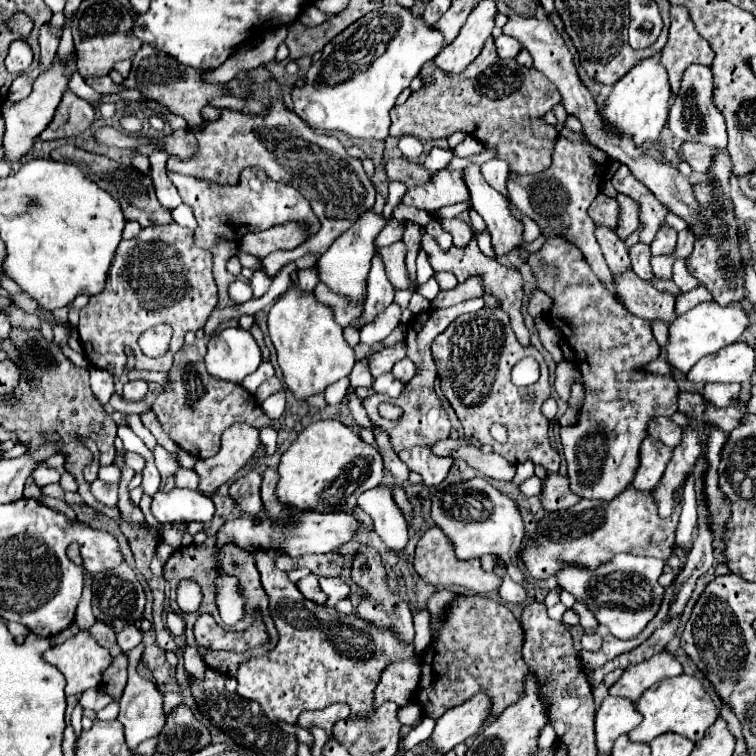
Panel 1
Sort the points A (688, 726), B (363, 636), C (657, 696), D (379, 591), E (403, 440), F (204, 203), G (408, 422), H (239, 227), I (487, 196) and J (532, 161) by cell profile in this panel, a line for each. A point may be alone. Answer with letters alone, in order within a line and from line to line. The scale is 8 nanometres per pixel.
A C
B
D
E G
F H
I
J

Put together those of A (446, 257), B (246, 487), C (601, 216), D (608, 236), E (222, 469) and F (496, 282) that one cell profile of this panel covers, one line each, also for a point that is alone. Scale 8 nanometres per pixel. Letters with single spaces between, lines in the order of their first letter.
A F
B
C
D
E

